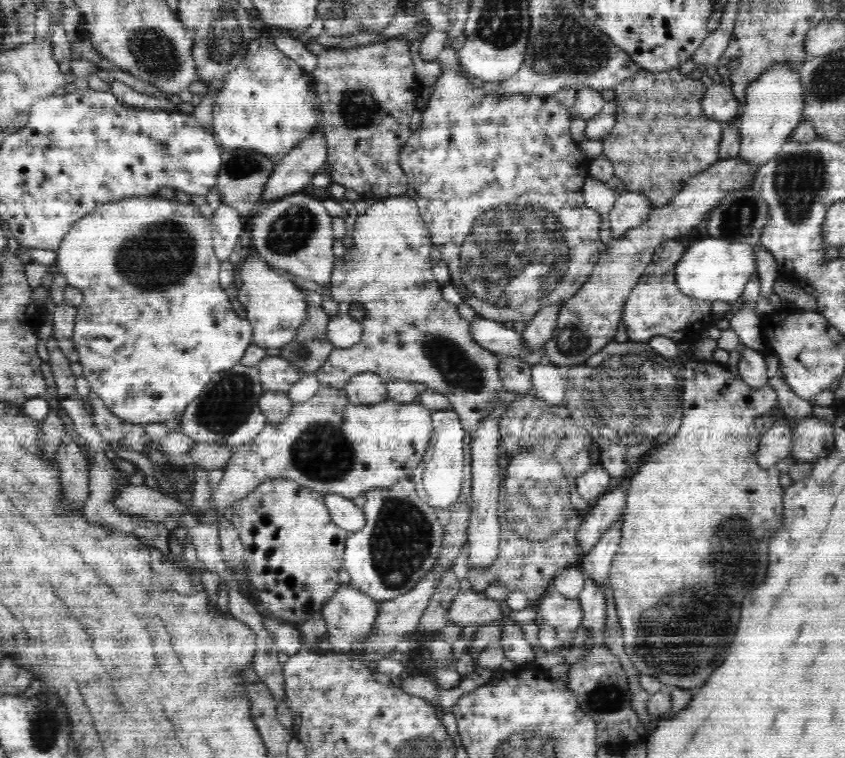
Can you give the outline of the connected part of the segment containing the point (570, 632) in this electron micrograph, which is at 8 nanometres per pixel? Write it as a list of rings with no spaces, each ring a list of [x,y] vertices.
[[[548,591],[536,613],[534,625],[552,627],[556,637],[564,644],[568,639],[573,639],[574,633],[579,626],[582,626],[584,614],[580,601],[577,598],[566,598],[559,592]]]

